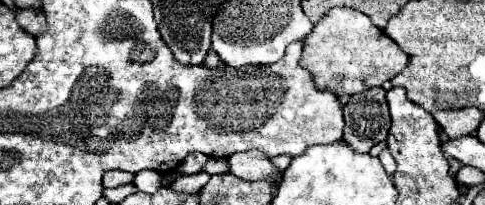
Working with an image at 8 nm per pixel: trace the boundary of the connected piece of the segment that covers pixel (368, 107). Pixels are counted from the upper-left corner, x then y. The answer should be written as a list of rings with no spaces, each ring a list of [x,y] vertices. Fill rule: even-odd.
[[[369,88],[351,96],[345,104],[345,134],[343,140],[355,152],[369,152],[375,144],[385,142],[391,128],[389,106],[383,88]]]

